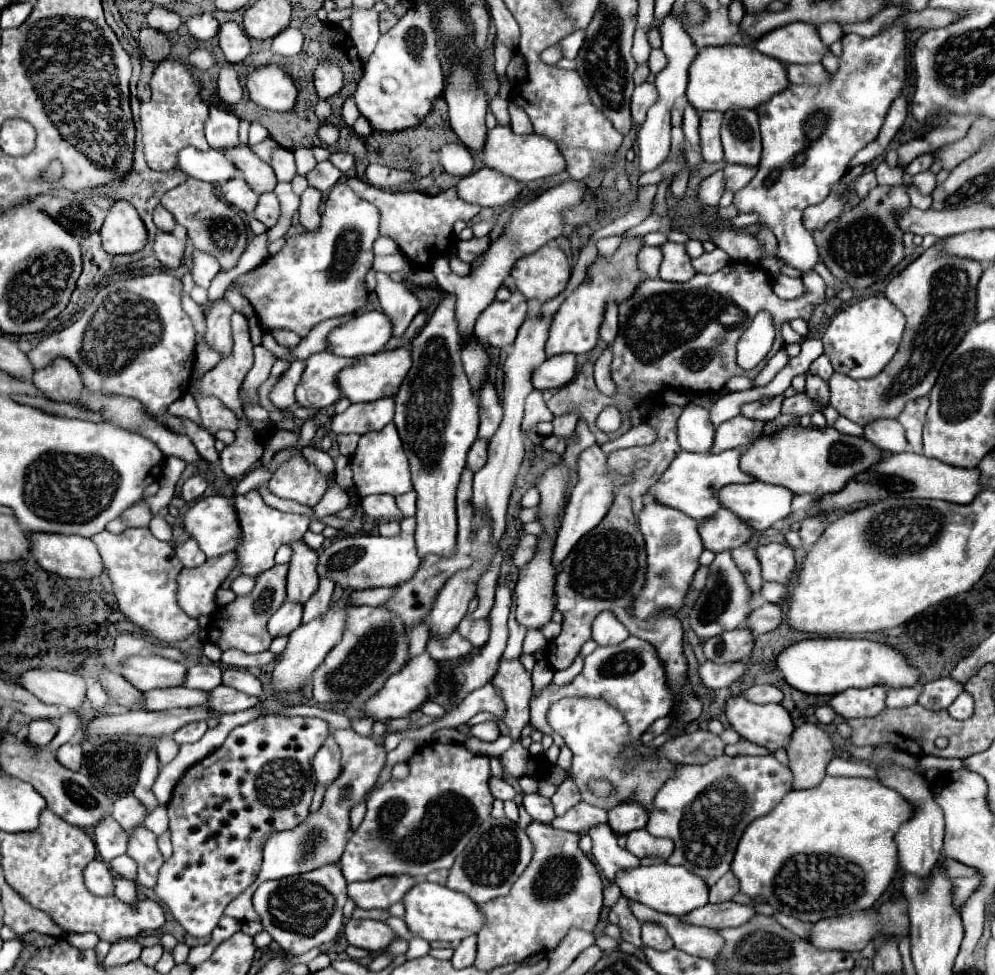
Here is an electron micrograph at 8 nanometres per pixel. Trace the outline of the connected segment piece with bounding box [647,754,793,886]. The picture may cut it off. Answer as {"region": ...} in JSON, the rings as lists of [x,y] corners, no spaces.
{"region":[[[773,754],[769,756],[721,756],[703,766],[679,764],[677,772],[665,786],[659,790],[655,798],[653,814],[649,814],[647,830],[653,836],[667,836],[675,842],[673,854],[667,858],[669,864],[679,864],[689,868],[693,874],[705,878],[709,886],[713,886],[725,872],[731,870],[731,862],[735,856],[735,848],[741,840],[743,830],[759,816],[765,816],[773,810],[777,800],[781,800],[791,790],[793,774],[779,762],[773,762]]]}

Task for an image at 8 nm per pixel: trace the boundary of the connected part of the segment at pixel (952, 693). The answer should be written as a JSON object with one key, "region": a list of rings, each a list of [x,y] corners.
{"region":[[[951,676],[939,678],[939,680],[923,686],[923,694],[919,698],[919,704],[929,710],[943,710],[943,708],[949,708],[949,704],[963,690],[965,690],[965,686],[961,682],[957,682],[955,678],[951,678]]]}

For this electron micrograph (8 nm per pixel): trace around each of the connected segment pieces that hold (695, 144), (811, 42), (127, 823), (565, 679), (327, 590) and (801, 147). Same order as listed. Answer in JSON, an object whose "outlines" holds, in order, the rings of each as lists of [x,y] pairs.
{"outlines":[[[[689,104],[685,106],[685,112],[683,112],[683,134],[687,144],[693,150],[699,150],[699,112],[693,110]]],[[[789,22],[755,40],[755,48],[783,64],[821,62],[827,46],[819,40],[815,26],[805,22]]],[[[133,794],[119,798],[113,806],[113,818],[121,824],[123,830],[135,830],[147,816],[147,808]]],[[[579,656],[579,658],[575,658],[575,662],[573,662],[567,670],[557,670],[557,672],[555,672],[555,676],[553,676],[553,684],[555,684],[555,686],[569,684],[569,682],[581,672],[581,668],[583,668],[583,658]]],[[[319,578],[319,588],[317,592],[305,602],[305,610],[303,610],[303,622],[313,620],[315,616],[321,616],[331,602],[331,594],[335,590],[335,584],[331,582],[331,578]]],[[[899,22],[871,38],[845,34],[837,72],[823,84],[789,84],[757,106],[763,154],[757,176],[735,194],[739,212],[757,212],[779,242],[777,256],[807,274],[819,262],[813,234],[801,224],[803,210],[819,204],[847,172],[849,160],[873,142],[891,102],[901,94],[907,70],[907,28]]]]}

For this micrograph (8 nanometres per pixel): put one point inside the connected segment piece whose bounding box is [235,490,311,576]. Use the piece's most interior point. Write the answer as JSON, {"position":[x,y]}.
{"position":[265,529]}

